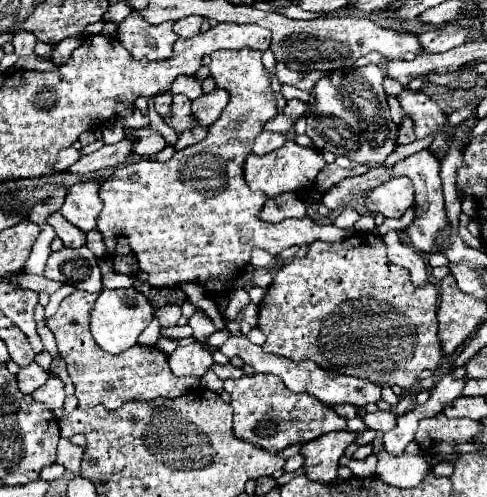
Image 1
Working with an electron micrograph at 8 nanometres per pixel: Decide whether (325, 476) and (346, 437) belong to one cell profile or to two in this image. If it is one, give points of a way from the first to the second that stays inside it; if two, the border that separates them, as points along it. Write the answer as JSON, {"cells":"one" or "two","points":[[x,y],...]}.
{"cells":"one","points":[[328,445]]}

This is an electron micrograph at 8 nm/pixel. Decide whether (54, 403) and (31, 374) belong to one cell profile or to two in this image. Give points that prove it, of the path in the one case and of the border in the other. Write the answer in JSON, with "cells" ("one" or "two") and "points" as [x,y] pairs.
{"cells":"two","points":[[31,394],[34,391],[36,391],[36,389],[39,389],[42,385],[44,385],[44,383],[52,376]]}

